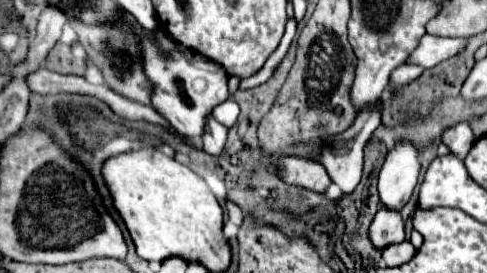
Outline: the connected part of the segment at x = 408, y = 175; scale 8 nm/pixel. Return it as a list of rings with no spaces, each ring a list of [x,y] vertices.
[[[409,142],[397,144],[397,148],[387,154],[377,186],[383,208],[399,212],[409,202],[417,184],[419,168],[419,152]]]

